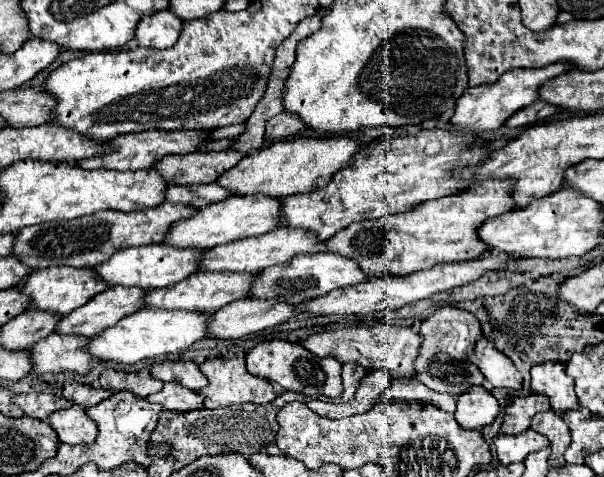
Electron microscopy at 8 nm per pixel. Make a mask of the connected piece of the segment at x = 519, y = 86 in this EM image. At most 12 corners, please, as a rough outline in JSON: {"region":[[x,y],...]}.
{"region":[[567,64],[517,68],[465,88],[449,124],[497,130]]}

